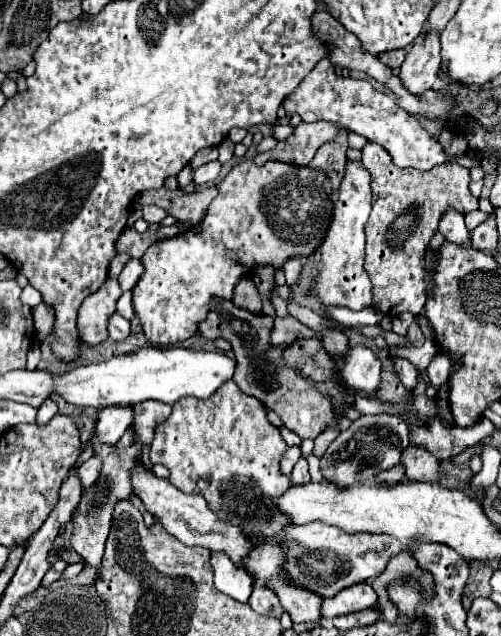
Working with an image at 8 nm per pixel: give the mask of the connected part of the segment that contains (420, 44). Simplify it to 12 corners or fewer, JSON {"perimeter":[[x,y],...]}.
{"perimeter":[[438,33],[416,39],[400,67],[410,93],[424,93],[438,81]]}

